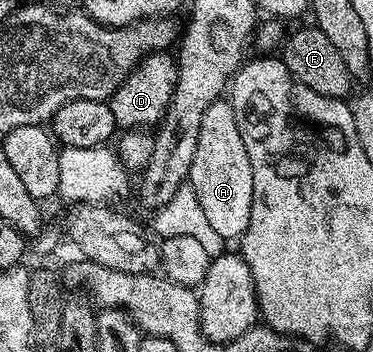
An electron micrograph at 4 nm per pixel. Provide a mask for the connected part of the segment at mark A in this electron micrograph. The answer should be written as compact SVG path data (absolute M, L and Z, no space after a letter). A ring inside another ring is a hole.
M228 99L214 102L204 113L199 140L193 151L188 185L196 193L200 209L212 229L227 241L241 238L251 220L252 165L240 135L235 110Z

